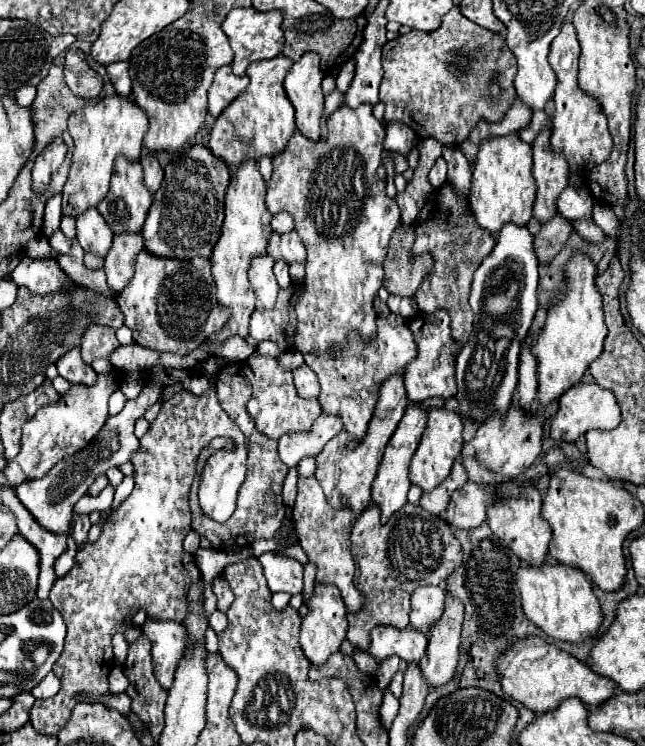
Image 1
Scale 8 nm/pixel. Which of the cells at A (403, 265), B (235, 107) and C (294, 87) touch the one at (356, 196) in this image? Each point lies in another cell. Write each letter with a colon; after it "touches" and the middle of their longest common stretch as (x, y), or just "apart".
A: touches (386, 254)
B: touches (285, 145)
C: touches (307, 137)

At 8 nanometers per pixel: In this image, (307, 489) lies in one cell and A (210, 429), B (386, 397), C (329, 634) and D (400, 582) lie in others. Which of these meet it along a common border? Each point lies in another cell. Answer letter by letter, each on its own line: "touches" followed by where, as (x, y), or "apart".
A: apart
B: touches (329, 503)
C: touches (339, 592)
D: touches (353, 571)

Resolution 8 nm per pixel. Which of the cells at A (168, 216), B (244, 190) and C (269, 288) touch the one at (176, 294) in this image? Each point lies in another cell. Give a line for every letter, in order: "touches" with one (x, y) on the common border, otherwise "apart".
A: touches (174, 258)
B: touches (218, 300)
C: apart

